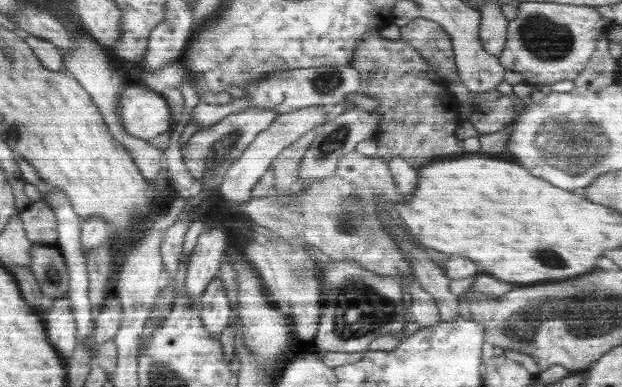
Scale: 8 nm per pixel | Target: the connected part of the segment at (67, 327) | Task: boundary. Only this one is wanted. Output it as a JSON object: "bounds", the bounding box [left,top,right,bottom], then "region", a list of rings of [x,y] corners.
{"bounds":[46,295,76,362],"region":[[[67,295],[52,299],[52,307],[49,307],[46,315],[46,325],[50,333],[50,343],[54,343],[54,348],[58,349],[61,358],[67,362],[72,357],[74,347],[76,347],[76,322],[70,309]]]}

